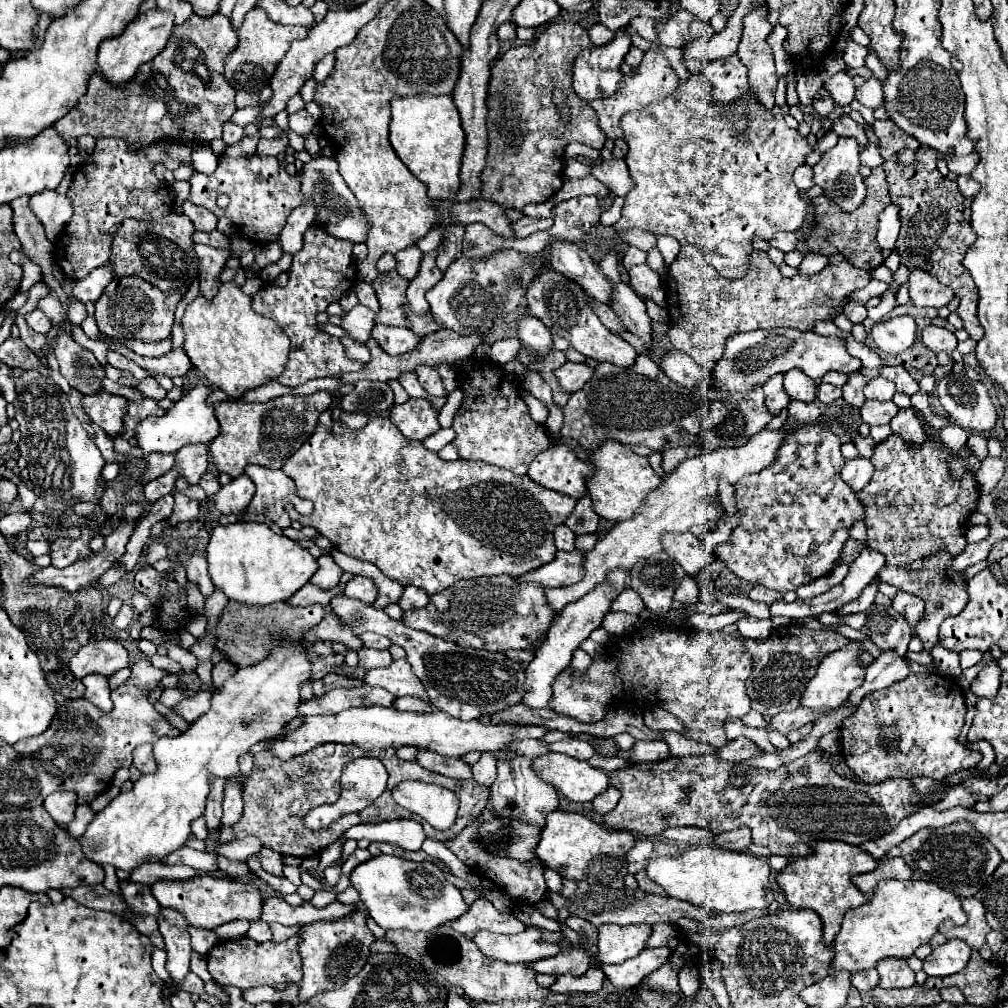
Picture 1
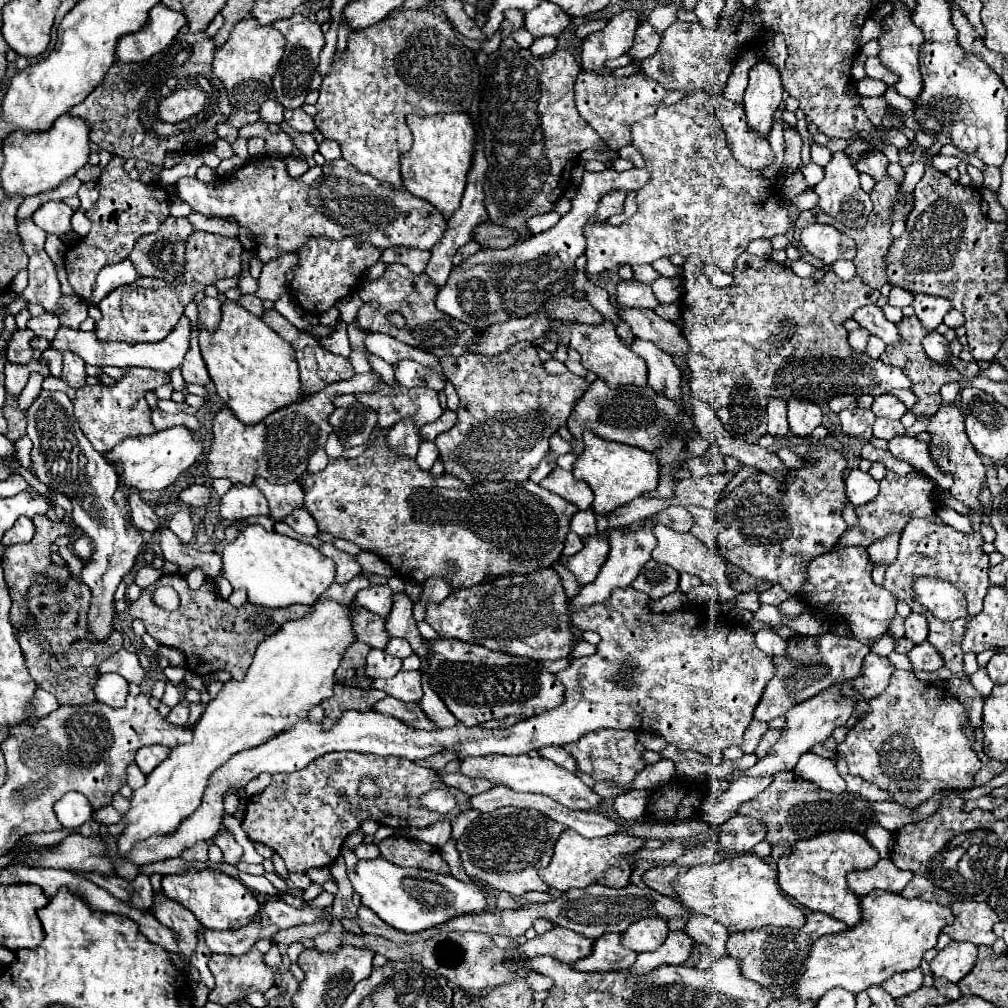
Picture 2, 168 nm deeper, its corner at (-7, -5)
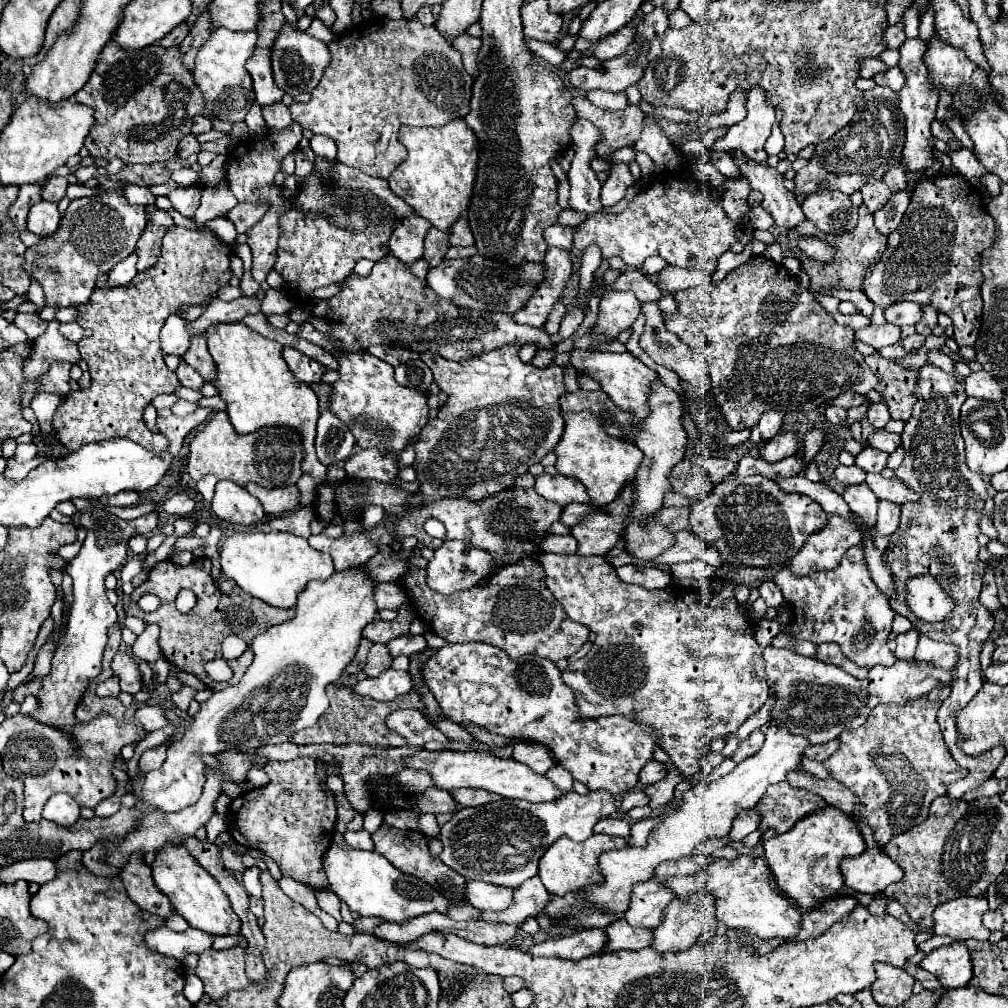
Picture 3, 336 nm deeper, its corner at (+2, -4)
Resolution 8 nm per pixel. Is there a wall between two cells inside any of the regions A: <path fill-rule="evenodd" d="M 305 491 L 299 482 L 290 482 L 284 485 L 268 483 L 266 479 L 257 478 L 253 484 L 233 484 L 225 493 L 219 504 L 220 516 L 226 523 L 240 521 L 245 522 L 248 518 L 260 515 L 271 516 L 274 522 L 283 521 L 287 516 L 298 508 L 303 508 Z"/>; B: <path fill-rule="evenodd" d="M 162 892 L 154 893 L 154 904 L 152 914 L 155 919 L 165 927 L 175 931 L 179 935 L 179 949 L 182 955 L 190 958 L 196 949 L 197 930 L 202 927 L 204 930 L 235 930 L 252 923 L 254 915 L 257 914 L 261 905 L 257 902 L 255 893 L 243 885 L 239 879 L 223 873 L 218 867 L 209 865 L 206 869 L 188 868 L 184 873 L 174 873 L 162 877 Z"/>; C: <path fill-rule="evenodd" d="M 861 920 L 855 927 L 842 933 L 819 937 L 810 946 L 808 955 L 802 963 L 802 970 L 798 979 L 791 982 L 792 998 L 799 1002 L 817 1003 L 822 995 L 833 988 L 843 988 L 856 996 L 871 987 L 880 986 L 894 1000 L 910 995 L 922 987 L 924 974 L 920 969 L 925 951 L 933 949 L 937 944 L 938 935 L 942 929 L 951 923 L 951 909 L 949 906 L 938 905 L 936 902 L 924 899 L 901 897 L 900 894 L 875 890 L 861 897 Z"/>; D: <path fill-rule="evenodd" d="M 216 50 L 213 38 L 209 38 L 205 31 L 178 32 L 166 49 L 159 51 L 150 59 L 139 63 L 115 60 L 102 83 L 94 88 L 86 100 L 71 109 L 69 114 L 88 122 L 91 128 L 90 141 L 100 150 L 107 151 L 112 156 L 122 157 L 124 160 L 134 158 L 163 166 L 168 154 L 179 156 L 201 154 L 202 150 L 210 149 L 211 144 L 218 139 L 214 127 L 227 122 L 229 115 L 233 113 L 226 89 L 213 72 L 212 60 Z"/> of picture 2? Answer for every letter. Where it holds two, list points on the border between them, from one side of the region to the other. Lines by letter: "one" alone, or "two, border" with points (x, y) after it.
A: two, border (253, 483), (265, 498), (271, 515)
B: two, border (162, 891), (169, 898), (180, 902), (201, 926)
C: two, border (919, 966), (899, 970), (879, 985)
D: one

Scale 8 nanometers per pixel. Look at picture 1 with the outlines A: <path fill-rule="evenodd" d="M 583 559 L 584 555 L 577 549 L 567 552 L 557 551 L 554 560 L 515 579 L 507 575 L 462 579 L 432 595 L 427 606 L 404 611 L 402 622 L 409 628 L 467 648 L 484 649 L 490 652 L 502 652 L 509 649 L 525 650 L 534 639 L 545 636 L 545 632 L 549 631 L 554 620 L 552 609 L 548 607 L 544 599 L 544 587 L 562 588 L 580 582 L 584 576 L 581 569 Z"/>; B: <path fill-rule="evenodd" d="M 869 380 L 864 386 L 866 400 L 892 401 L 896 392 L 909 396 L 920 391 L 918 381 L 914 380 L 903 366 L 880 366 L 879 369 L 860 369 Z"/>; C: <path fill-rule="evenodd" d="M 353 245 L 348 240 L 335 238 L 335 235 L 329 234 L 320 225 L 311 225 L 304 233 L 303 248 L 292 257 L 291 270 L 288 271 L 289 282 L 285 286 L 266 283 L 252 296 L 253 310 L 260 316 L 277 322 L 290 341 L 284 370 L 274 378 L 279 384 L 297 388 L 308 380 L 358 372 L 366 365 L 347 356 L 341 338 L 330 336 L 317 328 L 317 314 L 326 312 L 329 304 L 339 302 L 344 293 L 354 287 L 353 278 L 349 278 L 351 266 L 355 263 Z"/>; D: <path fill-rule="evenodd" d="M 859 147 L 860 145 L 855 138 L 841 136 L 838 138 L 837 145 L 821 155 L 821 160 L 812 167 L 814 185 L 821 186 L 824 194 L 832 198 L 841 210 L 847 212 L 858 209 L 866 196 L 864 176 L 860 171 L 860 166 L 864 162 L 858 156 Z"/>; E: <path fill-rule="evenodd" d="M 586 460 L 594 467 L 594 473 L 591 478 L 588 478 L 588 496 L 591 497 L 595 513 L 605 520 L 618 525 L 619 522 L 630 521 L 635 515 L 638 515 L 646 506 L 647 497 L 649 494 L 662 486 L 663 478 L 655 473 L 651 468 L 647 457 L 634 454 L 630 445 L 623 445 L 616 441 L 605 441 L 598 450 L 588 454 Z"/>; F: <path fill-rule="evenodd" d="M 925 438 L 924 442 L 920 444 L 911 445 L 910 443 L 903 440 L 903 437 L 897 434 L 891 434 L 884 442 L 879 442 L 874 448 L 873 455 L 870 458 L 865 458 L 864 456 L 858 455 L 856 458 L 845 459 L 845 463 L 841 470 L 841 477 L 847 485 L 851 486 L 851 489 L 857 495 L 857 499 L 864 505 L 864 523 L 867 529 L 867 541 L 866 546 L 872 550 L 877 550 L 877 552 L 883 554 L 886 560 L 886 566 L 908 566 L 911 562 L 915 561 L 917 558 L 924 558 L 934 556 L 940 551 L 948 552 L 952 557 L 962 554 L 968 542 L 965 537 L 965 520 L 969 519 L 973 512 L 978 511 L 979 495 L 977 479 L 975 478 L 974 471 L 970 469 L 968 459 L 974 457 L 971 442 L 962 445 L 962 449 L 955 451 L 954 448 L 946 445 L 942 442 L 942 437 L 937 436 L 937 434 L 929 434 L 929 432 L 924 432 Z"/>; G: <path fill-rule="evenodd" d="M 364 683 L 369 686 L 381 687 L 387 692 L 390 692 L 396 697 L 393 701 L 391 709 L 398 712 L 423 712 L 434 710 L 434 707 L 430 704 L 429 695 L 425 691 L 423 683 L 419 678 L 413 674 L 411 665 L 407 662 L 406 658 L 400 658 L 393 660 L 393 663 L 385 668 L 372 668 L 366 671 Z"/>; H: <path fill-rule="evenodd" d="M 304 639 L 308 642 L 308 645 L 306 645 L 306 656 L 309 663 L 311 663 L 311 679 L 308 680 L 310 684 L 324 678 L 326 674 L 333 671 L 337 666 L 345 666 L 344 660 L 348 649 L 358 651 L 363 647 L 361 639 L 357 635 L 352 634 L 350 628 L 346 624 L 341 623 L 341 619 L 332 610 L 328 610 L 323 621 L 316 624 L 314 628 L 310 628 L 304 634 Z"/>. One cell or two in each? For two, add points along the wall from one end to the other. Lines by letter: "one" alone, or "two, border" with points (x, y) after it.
A: two, border (513, 579), (520, 584), (538, 584), (543, 587)
B: two, border (869, 380), (872, 377), (881, 375), (894, 383), (896, 391)
C: one
D: one
E: one
F: two, border (871, 459), (873, 473), (870, 480), (855, 492)
G: two, border (396, 697), (414, 696), (429, 703)
H: two, border (308, 644), (317, 640), (327, 640), (341, 643), (347, 649)

